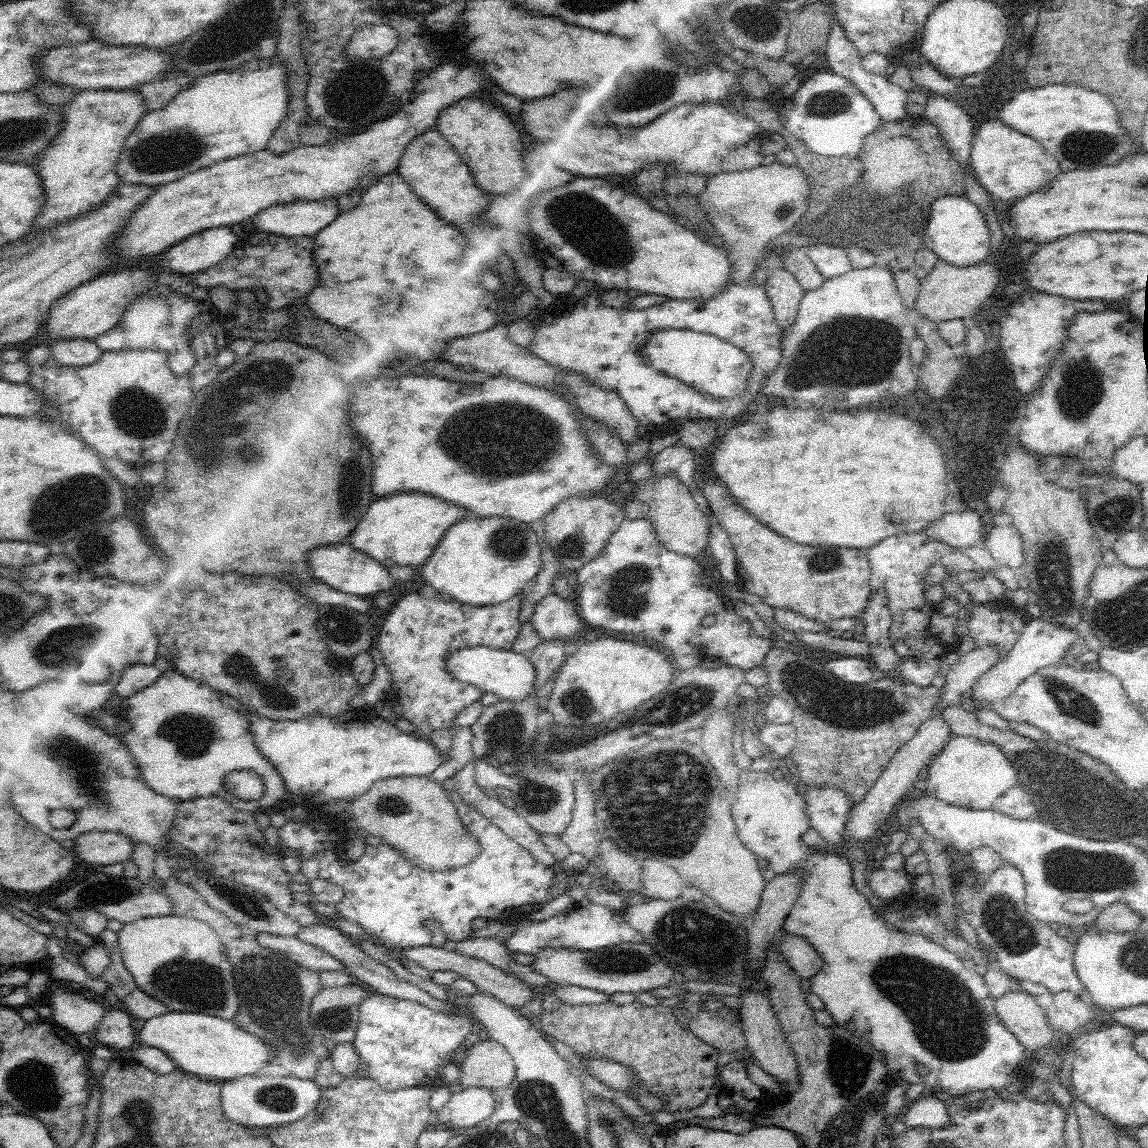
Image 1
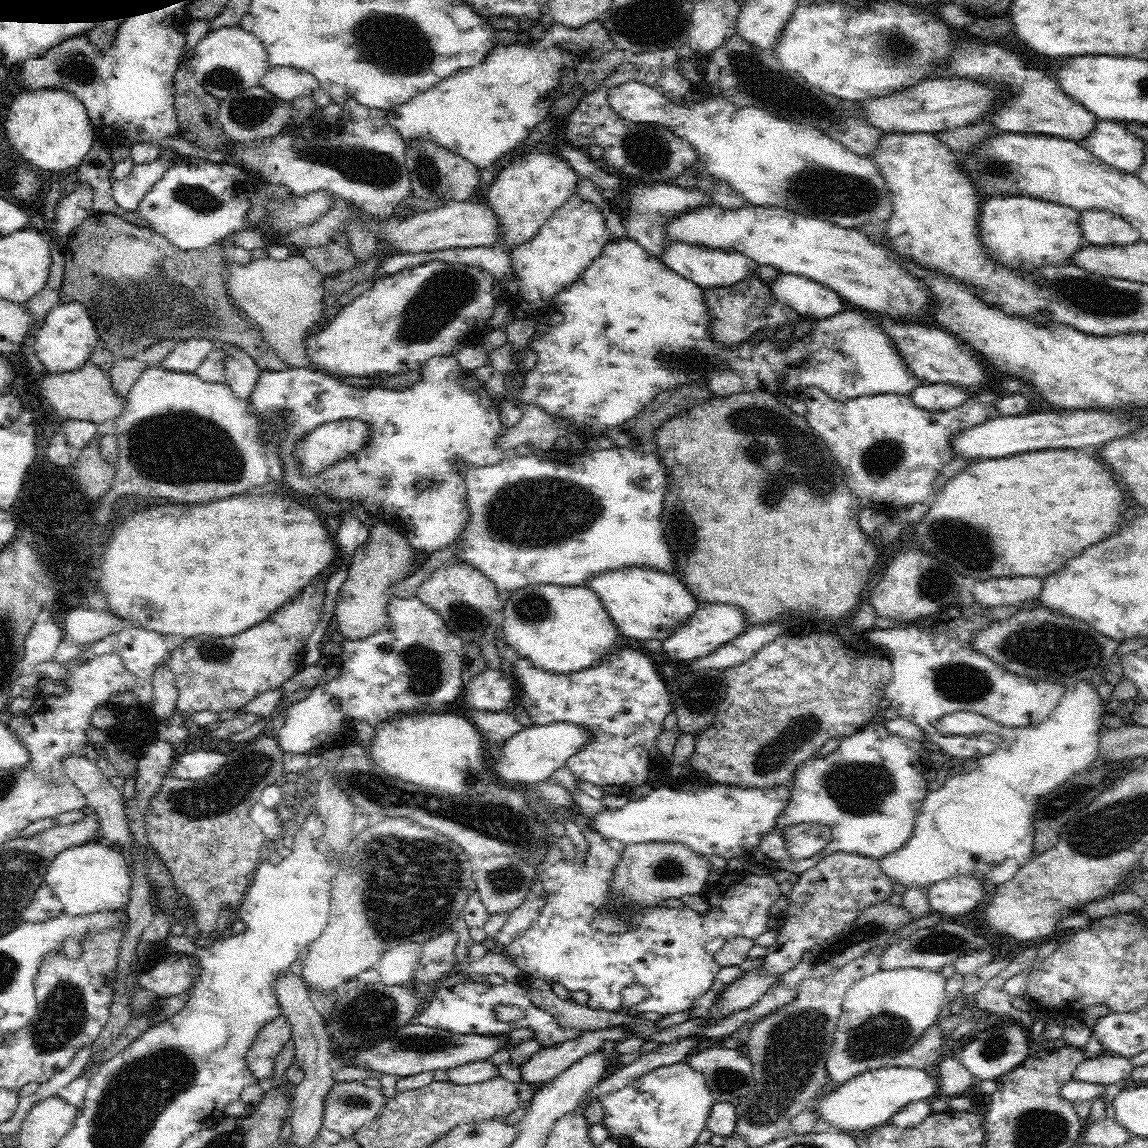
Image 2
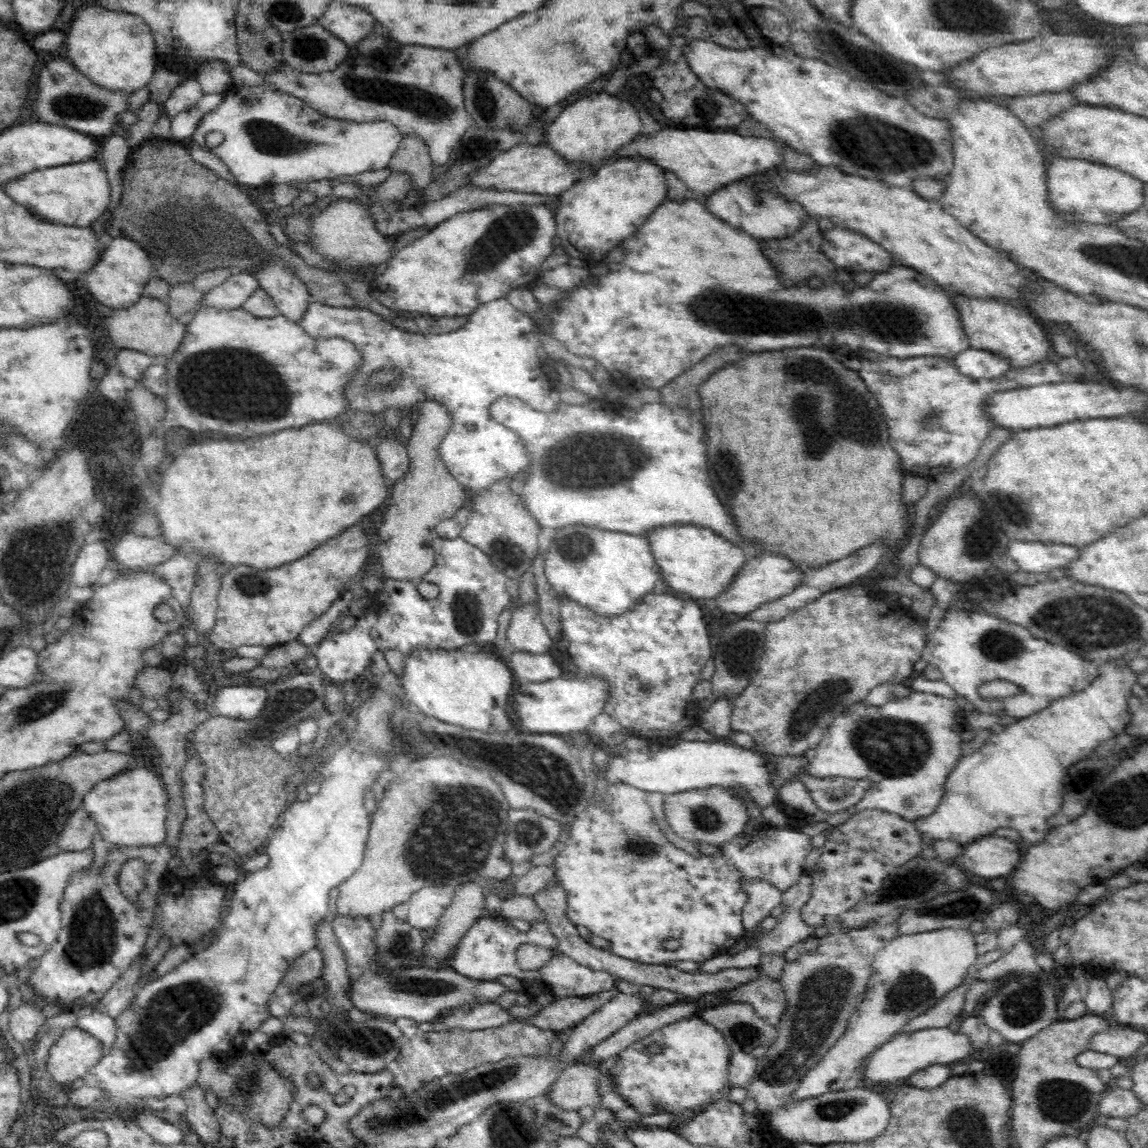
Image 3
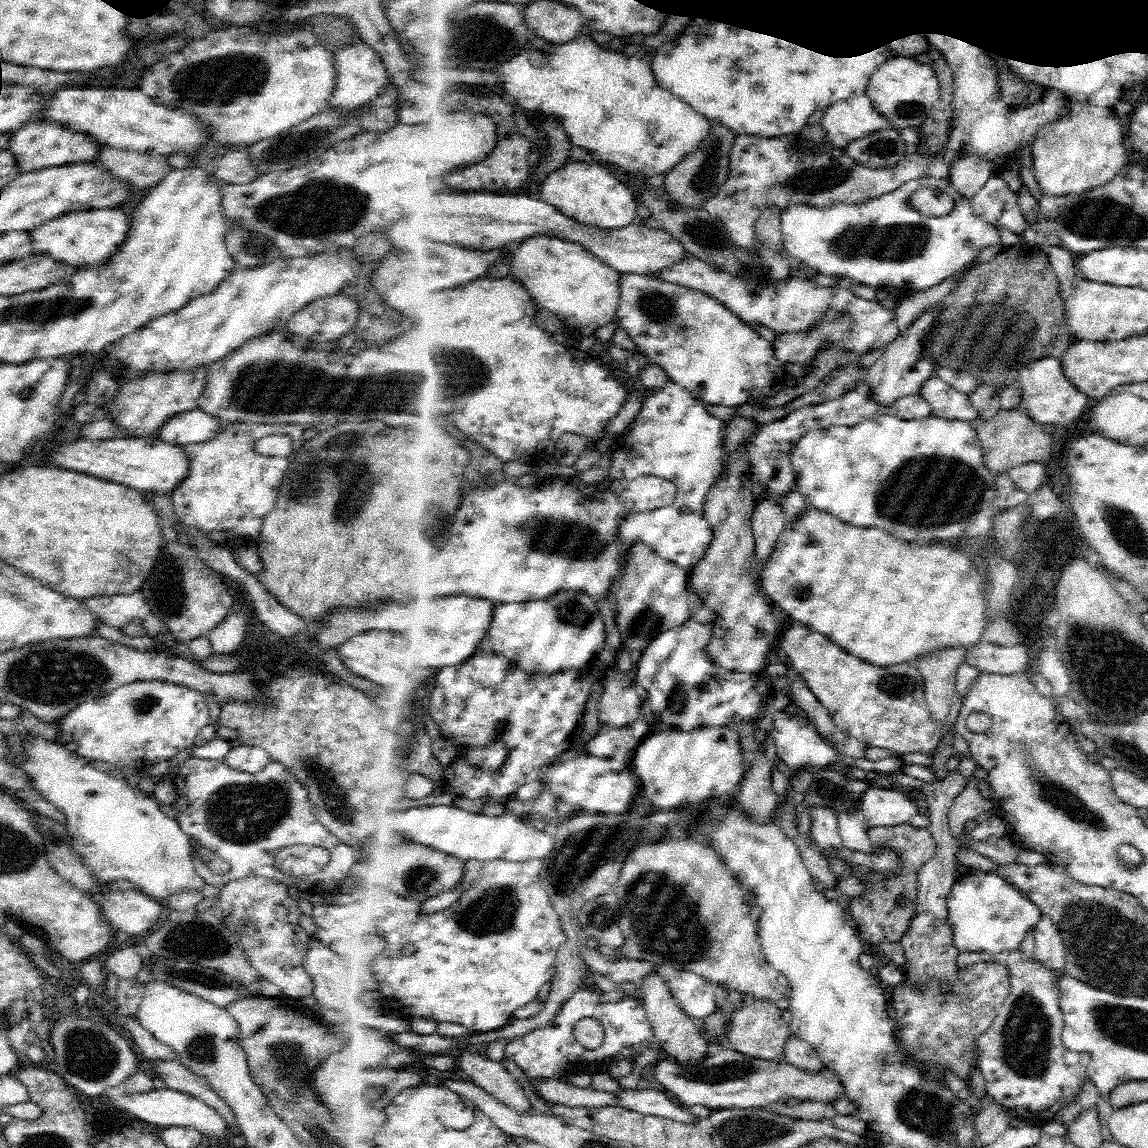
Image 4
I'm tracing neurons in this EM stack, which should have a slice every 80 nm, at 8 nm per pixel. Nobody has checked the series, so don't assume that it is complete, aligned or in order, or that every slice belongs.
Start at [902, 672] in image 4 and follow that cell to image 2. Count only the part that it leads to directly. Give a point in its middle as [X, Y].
[221, 675]

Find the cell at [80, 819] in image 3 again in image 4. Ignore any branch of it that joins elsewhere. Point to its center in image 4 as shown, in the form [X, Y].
[1049, 950]

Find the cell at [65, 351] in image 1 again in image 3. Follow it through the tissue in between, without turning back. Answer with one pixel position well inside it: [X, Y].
[973, 364]

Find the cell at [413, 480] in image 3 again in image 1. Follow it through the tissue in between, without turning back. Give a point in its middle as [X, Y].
[681, 526]

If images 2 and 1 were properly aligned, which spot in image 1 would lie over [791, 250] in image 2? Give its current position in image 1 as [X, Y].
[219, 202]

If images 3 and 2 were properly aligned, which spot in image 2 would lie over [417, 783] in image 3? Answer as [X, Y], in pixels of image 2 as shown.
[383, 842]

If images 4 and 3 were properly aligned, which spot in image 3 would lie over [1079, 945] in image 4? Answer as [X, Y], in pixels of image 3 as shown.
[46, 828]

